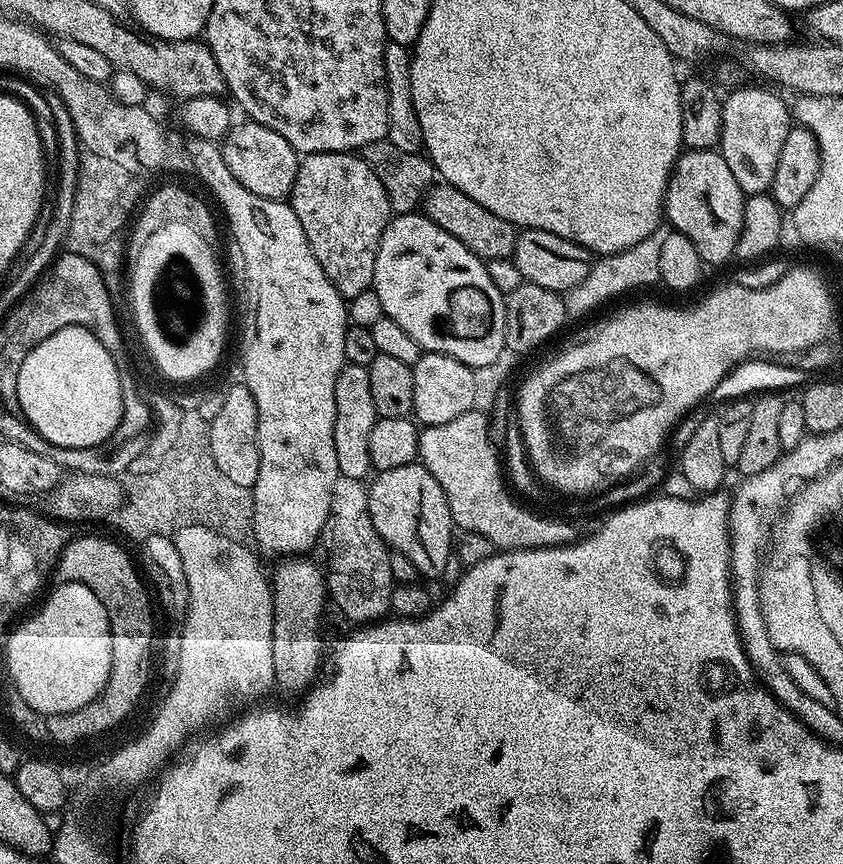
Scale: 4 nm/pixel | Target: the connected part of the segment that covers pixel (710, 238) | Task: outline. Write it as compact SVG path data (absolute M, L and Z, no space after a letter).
M684 150L668 180L664 216L675 231L694 242L694 250L698 250L705 265L724 264L736 255L745 199L746 193L738 186L730 166L726 166L726 158L722 158L719 151Z

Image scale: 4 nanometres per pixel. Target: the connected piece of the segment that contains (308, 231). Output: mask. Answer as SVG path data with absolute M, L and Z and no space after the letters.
M351 152L307 153L298 166L290 203L294 214L298 214L298 222L302 222L302 234L306 234L306 242L310 242L314 258L318 258L318 266L326 270L326 278L334 282L340 295L351 298L371 289L378 246L382 242L382 234L393 210L382 182L378 182L378 174L374 174L372 167L364 161L363 155Z

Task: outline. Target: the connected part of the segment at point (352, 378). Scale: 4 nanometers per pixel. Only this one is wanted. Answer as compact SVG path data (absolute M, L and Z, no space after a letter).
M347 362L342 366L338 382L334 382L334 410L334 454L338 454L340 475L367 481L373 471L370 462L370 430L374 430L378 419L374 410L374 397L370 395L370 374L367 367Z

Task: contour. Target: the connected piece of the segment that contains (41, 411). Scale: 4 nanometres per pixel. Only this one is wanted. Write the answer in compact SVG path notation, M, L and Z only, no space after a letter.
M68 325L45 341L38 343L26 355L17 378L17 402L19 411L28 419L27 427L58 447L93 450L99 444L108 444L123 417L122 390L119 386L119 371L106 346L88 328Z

